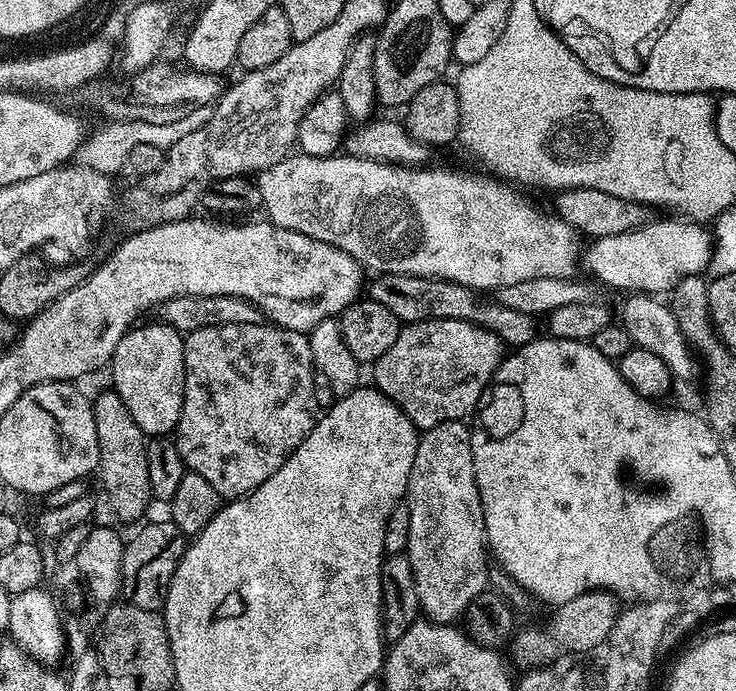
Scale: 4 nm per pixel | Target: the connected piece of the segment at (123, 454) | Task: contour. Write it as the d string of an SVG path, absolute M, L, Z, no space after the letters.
M115 390L107 391L98 393L92 400L94 430L98 430L100 455L98 477L104 483L108 504L116 511L117 518L136 520L154 504L150 490L150 465L146 463L150 440L138 426L138 422L134 422L130 410L126 410L126 402L122 402Z

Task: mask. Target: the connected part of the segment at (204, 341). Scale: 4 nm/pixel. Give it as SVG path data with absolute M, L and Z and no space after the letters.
M271 322L262 324L247 324L246 326L234 326L223 324L222 326L206 326L199 328L184 336L184 401L182 402L182 414L176 424L174 439L178 454L184 460L185 469L196 472L202 478L206 478L214 490L225 501L238 500L242 496L249 496L255 488L262 486L270 474L274 474L294 454L294 450L310 434L312 427L318 419L318 407L314 400L314 378L317 370L313 365L311 356L311 342L303 332L278 328Z

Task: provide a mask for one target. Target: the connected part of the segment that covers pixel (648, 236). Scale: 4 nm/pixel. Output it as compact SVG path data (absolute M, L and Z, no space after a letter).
M684 218L672 219L676 220L654 221L653 219L651 222L644 223L641 228L635 228L626 234L595 237L589 243L592 245L589 248L587 245L582 252L583 267L584 264L588 267L587 275L601 285L604 283L608 288L621 288L621 293L624 294L664 294L682 278L701 275L711 262L713 233L703 223L689 222Z

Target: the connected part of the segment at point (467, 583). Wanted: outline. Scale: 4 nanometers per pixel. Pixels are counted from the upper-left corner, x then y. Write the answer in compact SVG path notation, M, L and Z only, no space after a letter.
M464 420L442 422L421 435L414 454L414 466L410 466L406 503L410 510L410 538L406 555L410 568L414 570L421 613L436 624L456 624L470 602L474 602L474 598L490 584L490 556L486 551L484 511L474 474L472 429Z

